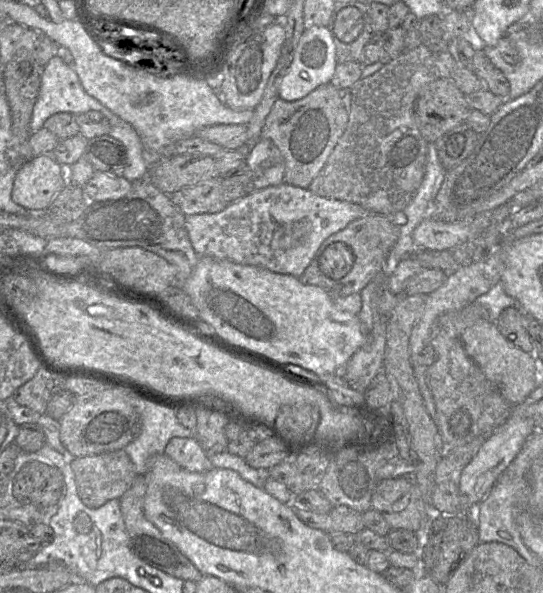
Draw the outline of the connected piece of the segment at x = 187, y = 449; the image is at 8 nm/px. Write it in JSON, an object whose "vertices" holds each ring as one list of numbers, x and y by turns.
{"vertices":[[193,437,172,438,166,445,164,454,191,472,204,472,214,468,200,443]]}

